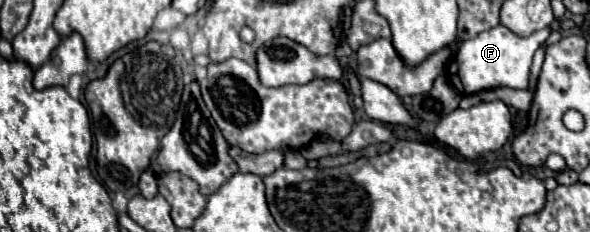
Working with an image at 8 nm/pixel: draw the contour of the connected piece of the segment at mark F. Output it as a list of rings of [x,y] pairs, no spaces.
[[[498,25],[494,29],[482,31],[476,37],[462,43],[456,57],[450,62],[450,84],[464,93],[472,95],[484,89],[496,87],[512,87],[512,89],[526,89],[530,77],[530,65],[534,51],[548,39],[552,29],[542,29],[532,33],[530,37],[518,37],[508,27]]]

